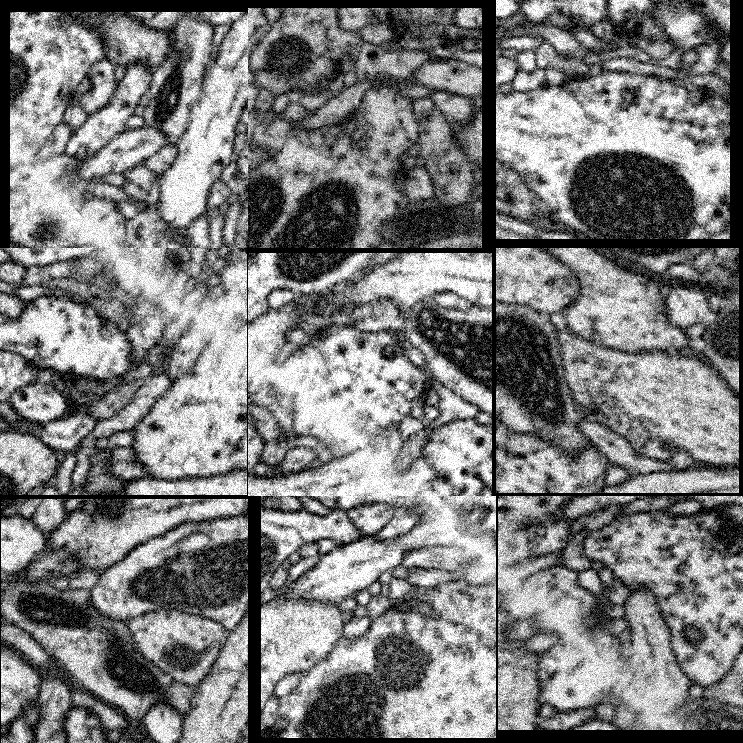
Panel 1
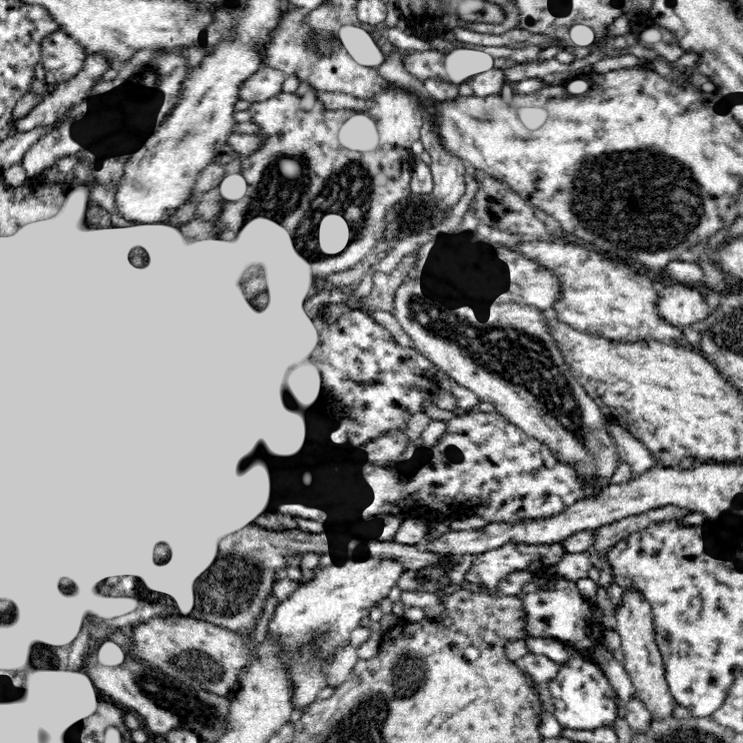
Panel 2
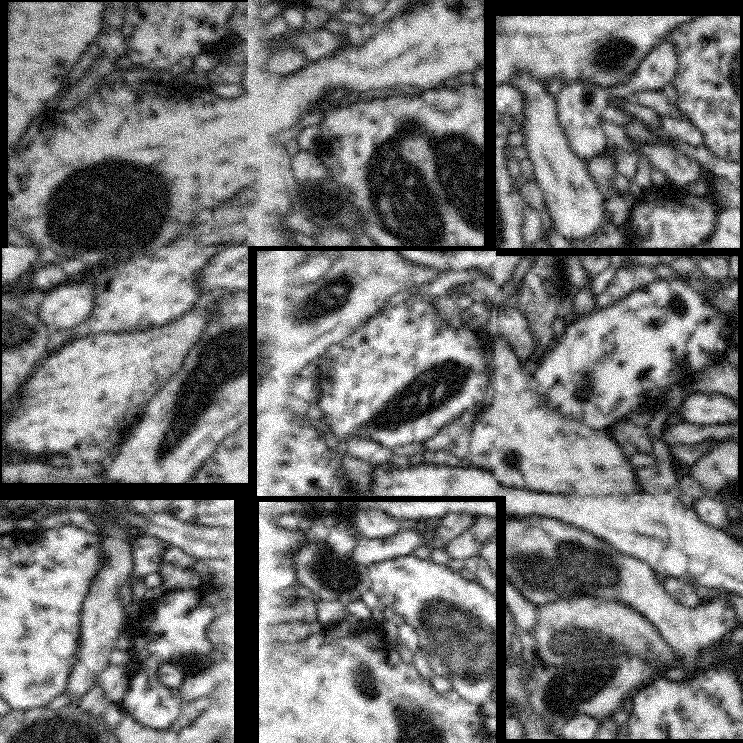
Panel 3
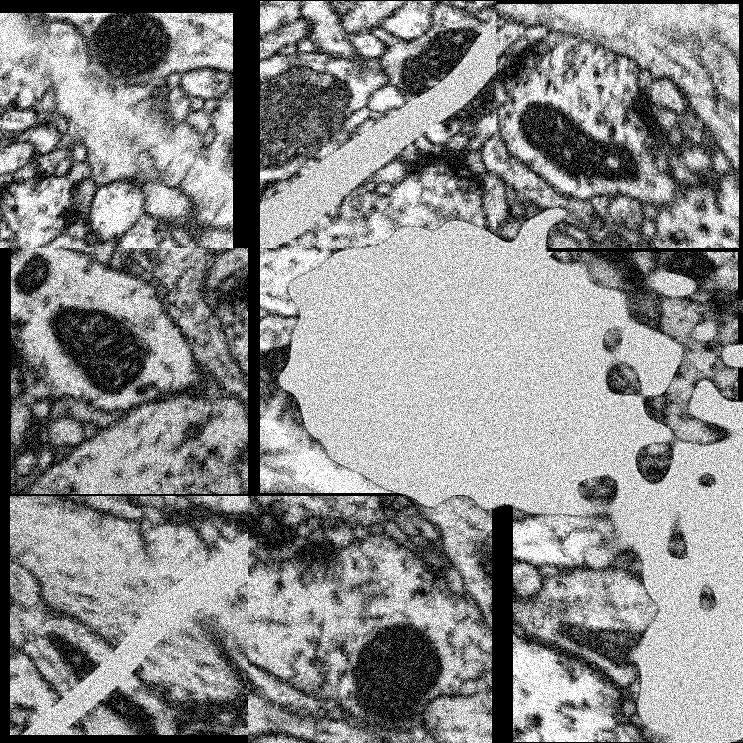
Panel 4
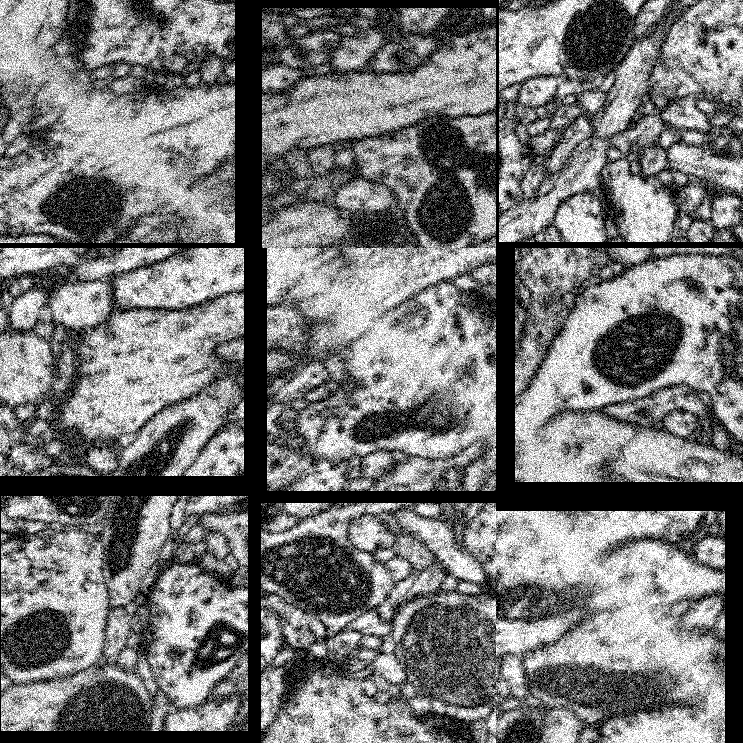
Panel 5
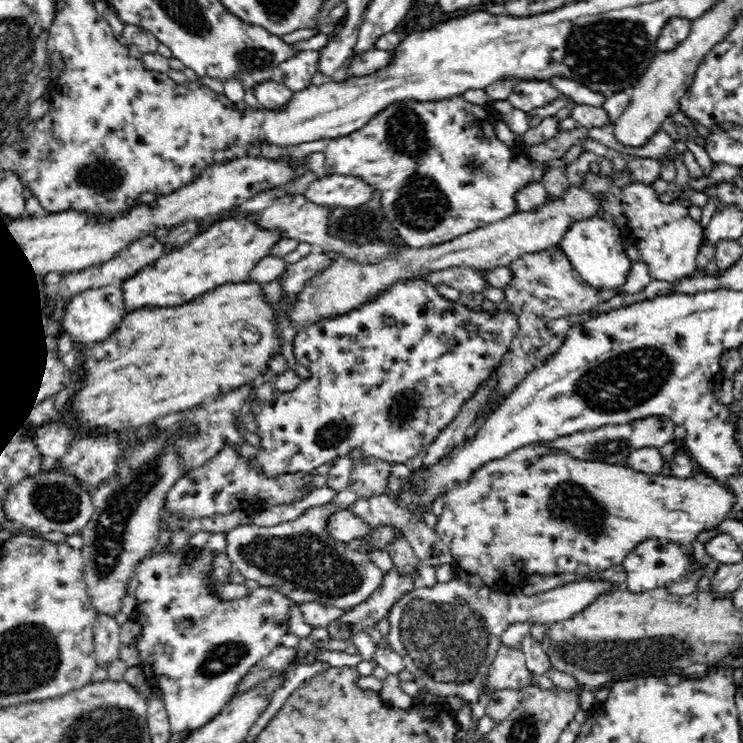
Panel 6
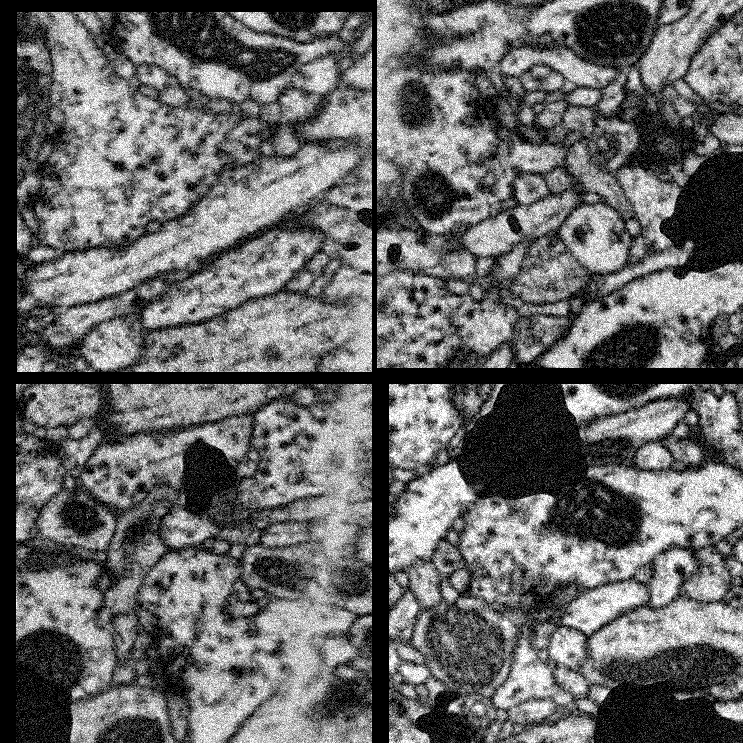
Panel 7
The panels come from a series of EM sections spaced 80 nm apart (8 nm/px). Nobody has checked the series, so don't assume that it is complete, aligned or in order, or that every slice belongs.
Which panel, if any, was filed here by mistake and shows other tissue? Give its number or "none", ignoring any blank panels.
none

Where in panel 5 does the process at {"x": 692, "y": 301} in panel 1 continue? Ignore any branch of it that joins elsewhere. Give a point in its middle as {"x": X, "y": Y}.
{"x": 79, "y": 304}

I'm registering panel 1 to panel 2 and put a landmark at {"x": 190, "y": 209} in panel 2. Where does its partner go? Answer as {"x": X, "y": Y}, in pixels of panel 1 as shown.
{"x": 208, "y": 229}

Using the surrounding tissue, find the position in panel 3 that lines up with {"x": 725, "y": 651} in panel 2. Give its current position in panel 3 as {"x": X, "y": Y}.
{"x": 5, "y": 647}

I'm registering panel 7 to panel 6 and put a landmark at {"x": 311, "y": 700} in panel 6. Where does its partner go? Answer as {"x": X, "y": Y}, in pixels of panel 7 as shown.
{"x": 331, "y": 703}

